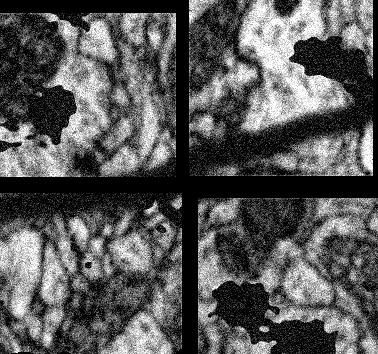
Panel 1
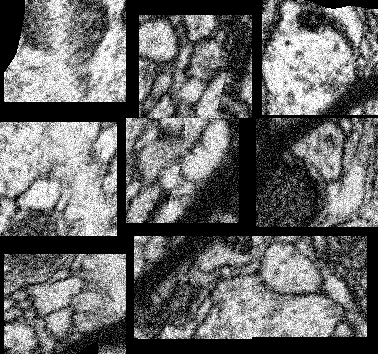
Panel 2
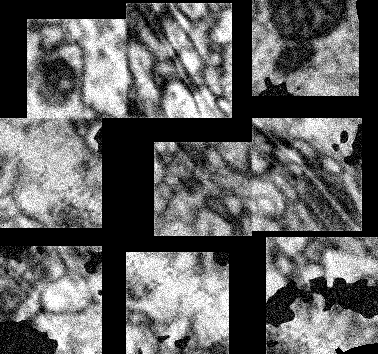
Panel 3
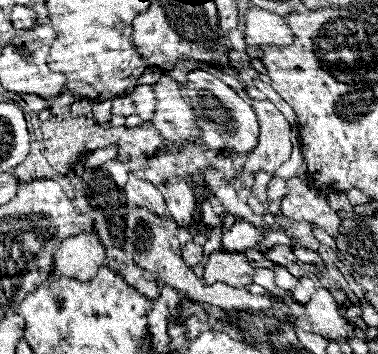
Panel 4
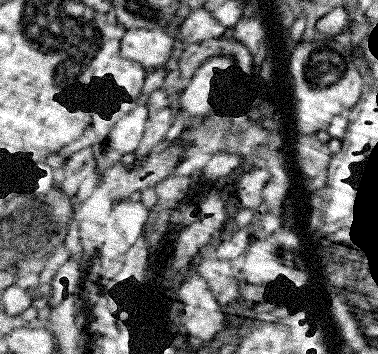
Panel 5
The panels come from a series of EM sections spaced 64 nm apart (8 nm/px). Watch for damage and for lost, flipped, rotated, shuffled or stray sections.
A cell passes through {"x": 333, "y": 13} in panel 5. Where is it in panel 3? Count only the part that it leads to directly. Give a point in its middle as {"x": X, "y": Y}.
{"x": 51, "y": 36}

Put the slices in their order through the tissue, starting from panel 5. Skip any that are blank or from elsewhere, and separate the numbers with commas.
5, 2, 3, 1, 4

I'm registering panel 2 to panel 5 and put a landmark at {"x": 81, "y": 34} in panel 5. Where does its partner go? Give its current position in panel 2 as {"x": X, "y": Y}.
{"x": 86, "y": 18}

